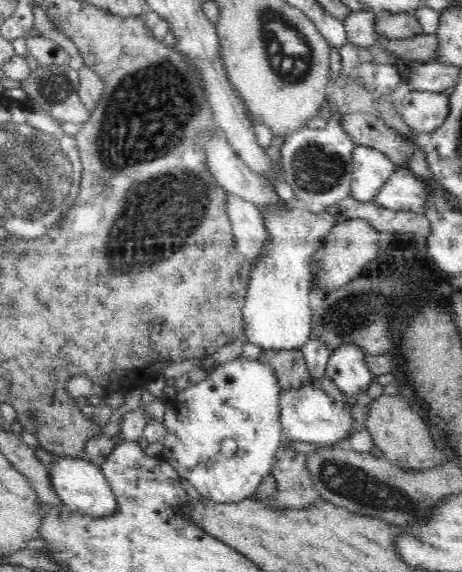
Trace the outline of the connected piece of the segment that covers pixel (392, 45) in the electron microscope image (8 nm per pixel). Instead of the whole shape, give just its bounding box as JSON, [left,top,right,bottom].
[377,34,439,64]

